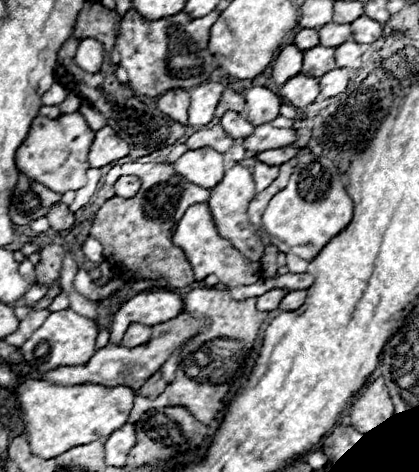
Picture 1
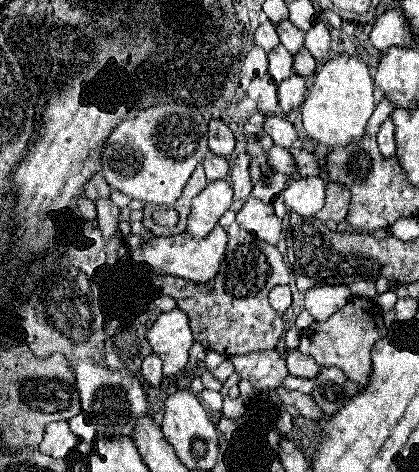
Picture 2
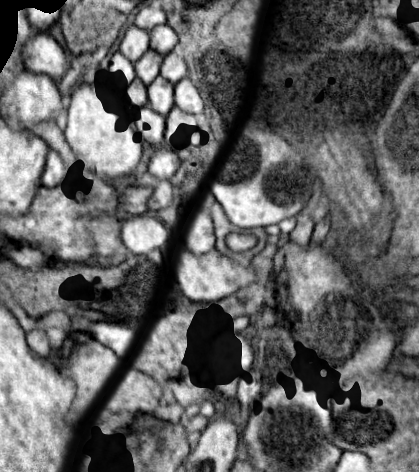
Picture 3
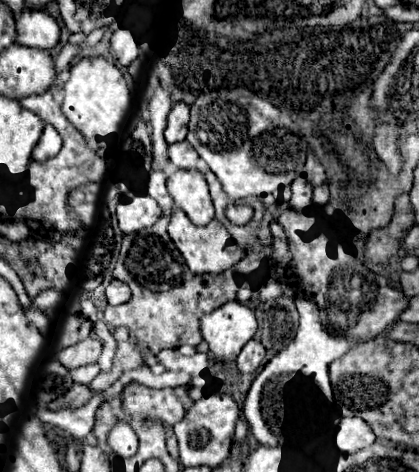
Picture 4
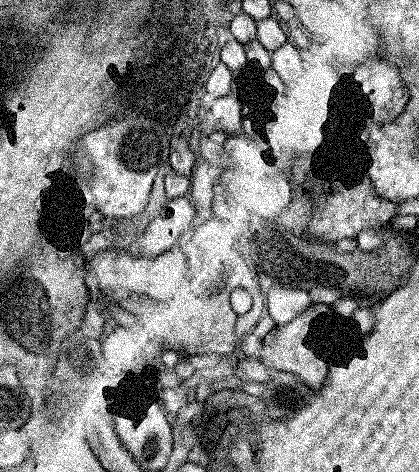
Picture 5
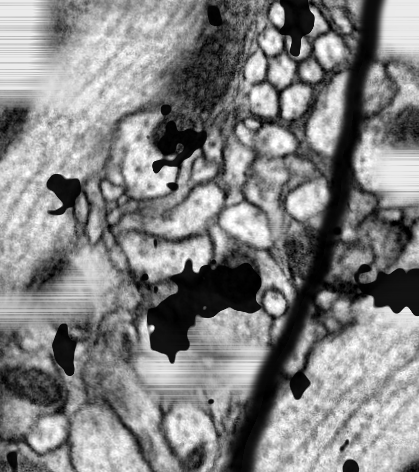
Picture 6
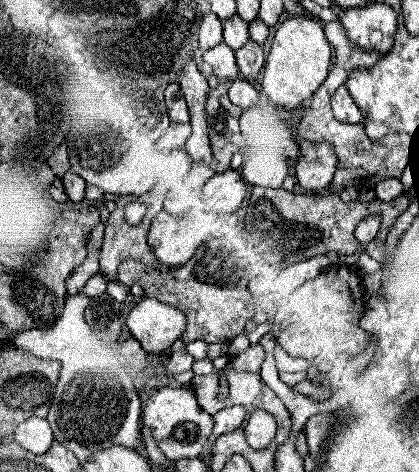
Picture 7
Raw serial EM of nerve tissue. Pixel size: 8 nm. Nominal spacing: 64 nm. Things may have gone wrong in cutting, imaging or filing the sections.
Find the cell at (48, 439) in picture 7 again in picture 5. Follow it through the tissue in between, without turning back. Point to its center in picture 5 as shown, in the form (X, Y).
(11, 448)

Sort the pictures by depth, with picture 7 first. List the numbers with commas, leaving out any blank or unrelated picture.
7, 4, 3, 2, 5, 6, 1

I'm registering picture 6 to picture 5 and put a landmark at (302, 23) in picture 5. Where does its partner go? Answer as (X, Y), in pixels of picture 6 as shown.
(349, 12)

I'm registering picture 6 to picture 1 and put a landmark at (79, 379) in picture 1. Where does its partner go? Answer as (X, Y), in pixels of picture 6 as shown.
(146, 442)

